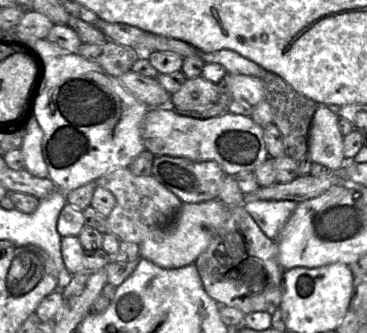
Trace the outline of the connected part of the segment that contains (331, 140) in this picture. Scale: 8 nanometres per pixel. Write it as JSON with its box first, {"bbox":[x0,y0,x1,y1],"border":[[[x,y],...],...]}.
{"bbox":[308,105,346,171],"border":[[[318,105],[309,132],[308,154],[314,163],[322,164],[331,171],[339,171],[346,165],[343,141],[334,108]]]}

